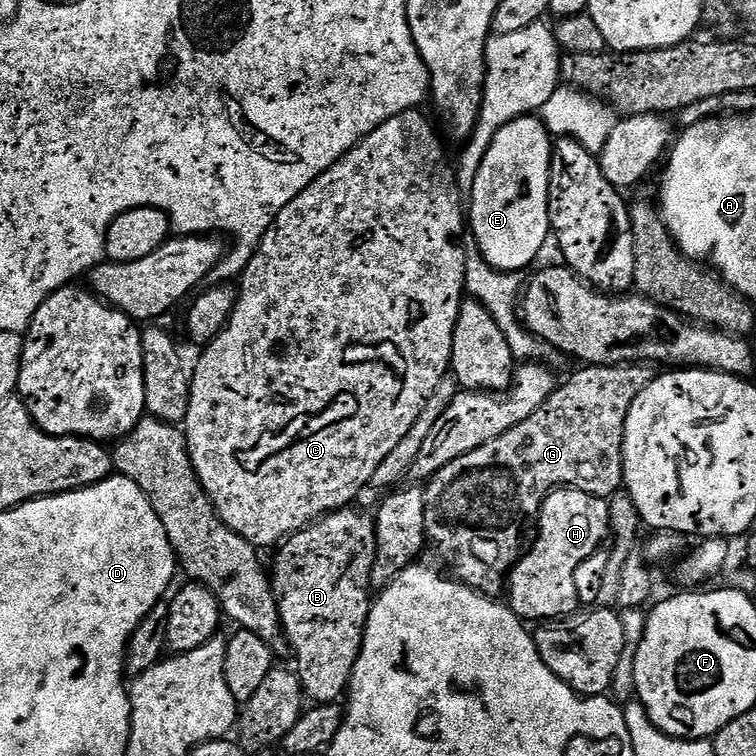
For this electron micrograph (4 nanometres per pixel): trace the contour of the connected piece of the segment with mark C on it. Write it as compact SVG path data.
M420 110L403 112L378 125L363 142L354 145L338 163L330 166L330 170L310 182L294 202L281 208L276 221L260 239L252 260L238 277L240 288L227 326L201 351L204 353L196 369L190 372L188 413L182 431L188 442L192 469L220 523L257 549L279 545L321 516L349 507L352 499L369 487L371 476L382 460L414 426L434 386L449 375L454 326L466 296L464 275L469 253L460 245L460 239L466 236L466 208L463 203L460 205L457 173L452 164L448 165L444 148L422 113Z

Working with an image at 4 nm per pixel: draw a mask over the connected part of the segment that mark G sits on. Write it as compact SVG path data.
M626 364L618 368L597 368L595 366L584 366L579 369L568 381L561 383L556 391L550 394L550 398L526 422L518 422L514 430L506 430L493 441L486 442L484 446L463 454L460 458L455 458L446 466L442 466L432 478L427 481L424 491L425 518L424 534L429 545L436 547L440 551L440 556L453 568L455 579L459 583L469 586L481 586L480 584L500 584L505 583L506 577L500 573L500 516L528 516L535 521L540 514L540 508L544 505L544 498L550 492L555 492L562 488L577 488L580 492L585 492L591 496L601 498L611 498L621 491L623 479L623 465L620 462L620 447L624 444L624 423L626 414L630 410L632 400L642 394L642 390L654 379L654 372L651 367L642 364Z

